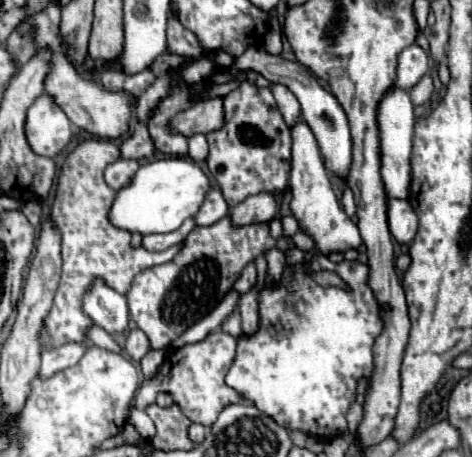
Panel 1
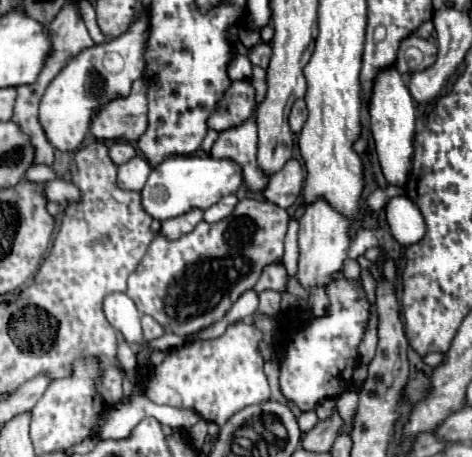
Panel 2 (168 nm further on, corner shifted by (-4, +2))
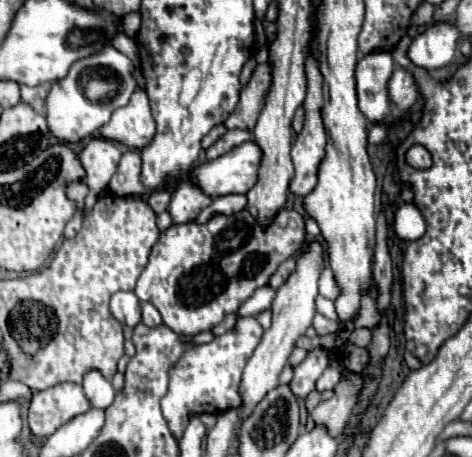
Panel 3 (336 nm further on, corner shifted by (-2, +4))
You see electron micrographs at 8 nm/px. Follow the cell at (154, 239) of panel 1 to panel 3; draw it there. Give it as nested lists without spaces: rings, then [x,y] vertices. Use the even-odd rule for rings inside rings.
[[[183,180],[177,184],[171,204],[169,204],[169,214],[173,216],[175,224],[185,224],[191,222],[199,216],[203,208],[207,208],[213,202],[211,196],[207,196],[195,182]]]

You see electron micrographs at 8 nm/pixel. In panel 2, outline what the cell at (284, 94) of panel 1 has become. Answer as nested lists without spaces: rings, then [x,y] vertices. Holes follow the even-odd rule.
[[[299,98],[299,100],[295,100],[295,104],[291,108],[291,114],[289,114],[289,126],[291,126],[291,130],[295,134],[299,134],[301,128],[303,128],[303,124],[305,124],[305,120],[307,120],[307,106]]]

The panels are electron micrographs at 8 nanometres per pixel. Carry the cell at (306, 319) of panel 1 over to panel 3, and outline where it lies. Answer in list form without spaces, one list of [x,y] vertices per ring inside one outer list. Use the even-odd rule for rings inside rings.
[[[313,348],[309,356],[299,366],[293,368],[293,380],[289,386],[297,398],[305,398],[315,390],[315,382],[329,366],[329,358],[331,358],[331,352],[327,352],[325,348]]]

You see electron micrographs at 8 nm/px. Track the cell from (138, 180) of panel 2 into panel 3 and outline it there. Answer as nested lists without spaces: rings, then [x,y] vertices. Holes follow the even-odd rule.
[[[127,150],[121,156],[121,162],[117,166],[117,172],[113,174],[109,188],[117,196],[129,196],[129,194],[141,194],[143,184],[139,180],[141,174],[141,154],[137,150]]]

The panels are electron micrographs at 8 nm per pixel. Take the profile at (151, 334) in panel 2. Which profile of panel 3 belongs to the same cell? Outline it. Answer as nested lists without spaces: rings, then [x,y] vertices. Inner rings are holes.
[[[141,302],[141,308],[143,308],[143,324],[147,324],[147,326],[159,326],[161,324],[161,314],[159,314],[159,310],[151,304],[151,302]]]

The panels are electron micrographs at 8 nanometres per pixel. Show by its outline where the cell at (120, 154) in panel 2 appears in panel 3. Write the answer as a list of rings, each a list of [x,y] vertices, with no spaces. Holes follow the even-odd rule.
[[[93,138],[79,154],[79,158],[83,160],[83,168],[87,172],[85,184],[89,186],[83,214],[89,214],[97,202],[97,194],[109,184],[109,178],[115,174],[115,168],[121,158],[121,150],[111,140]]]

